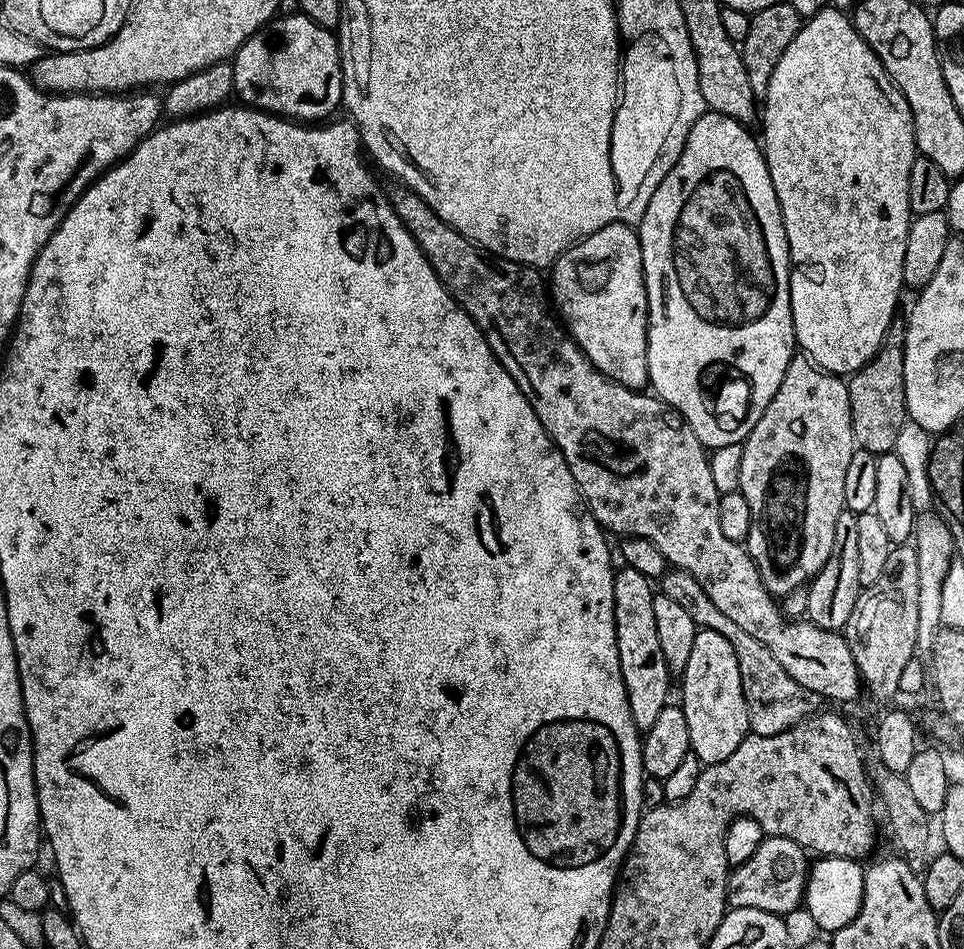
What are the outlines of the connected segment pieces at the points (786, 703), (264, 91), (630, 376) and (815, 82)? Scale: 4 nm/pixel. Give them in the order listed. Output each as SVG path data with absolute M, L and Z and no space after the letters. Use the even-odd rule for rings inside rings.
M669 569L661 577L658 586L661 595L673 599L678 606L685 607L690 618L694 618L694 622L700 628L718 630L718 634L722 634L722 638L726 638L726 642L734 646L734 658L738 658L738 674L742 678L742 694L746 698L748 726L755 735L773 736L785 732L811 716L813 712L821 711L821 696L806 690L806 686L798 686L798 682L794 682L794 678L790 678L790 674L782 670L778 658L774 658L774 654L770 654L770 650L766 650L766 646L762 646L758 638L746 634L742 626L738 626L731 618L726 618L726 614L722 614L722 610L707 597L698 580L688 571Z
M277 15L259 28L230 60L234 70L234 92L241 96L245 105L259 108L261 112L270 112L274 116L291 118L297 122L320 122L344 99L344 71L340 61L340 42L337 33L330 28L323 28L310 17Z
M619 222L602 226L594 234L584 237L571 248L565 249L555 264L551 265L550 296L559 315L566 325L569 336L584 352L603 376L633 390L640 390L648 384L648 299L642 270L642 250L637 229L630 224Z
M827 7L822 9L818 14L807 17L801 23L798 34L794 34L794 42L790 42L790 46L786 46L782 58L778 58L778 66L774 66L774 74L770 74L770 86L766 90L766 94L762 98L762 120L764 116L764 140L762 136L762 151L764 153L764 161L770 170L770 182L774 182L774 194L778 198L778 206L782 214L782 222L786 230L786 238L788 239L788 258L790 267L788 270L788 285L790 286L790 310L792 311L792 321L794 322L794 334L796 335L797 349L818 368L823 368L826 372L831 372L834 376L847 378L853 372L862 370L862 366L866 366L866 362L870 362L870 358L874 358L874 354L882 346L884 335L888 332L893 320L897 319L896 303L900 300L900 292L904 288L904 279L902 278L902 258L906 258L906 234L910 223L910 213L908 211L908 191L910 190L910 166L916 161L916 135L914 134L914 122L912 121L912 111L906 102L906 98L900 92L900 87L888 77L888 72L882 66L882 62L876 56L874 49L868 45L863 38L856 32L856 26L851 19L841 9Z

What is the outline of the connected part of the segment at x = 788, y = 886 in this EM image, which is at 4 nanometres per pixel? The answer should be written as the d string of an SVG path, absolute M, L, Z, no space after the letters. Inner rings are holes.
M765 836L764 841L746 858L746 862L735 865L726 877L726 887L728 889L728 899L726 901L729 909L733 908L753 908L754 910L766 910L777 914L789 914L795 908L801 907L804 899L804 887L808 881L808 869L810 860L805 849L798 846L798 842L790 842L790 838L781 836Z

